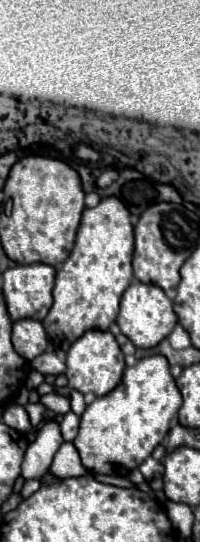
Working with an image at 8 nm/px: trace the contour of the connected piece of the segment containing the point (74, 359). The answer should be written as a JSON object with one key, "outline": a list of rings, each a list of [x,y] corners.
{"outline":[[[88,331],[80,339],[74,341],[74,345],[68,351],[66,357],[66,377],[68,385],[80,393],[94,393],[96,397],[108,395],[116,383],[120,383],[120,375],[124,375],[124,355],[114,339],[112,333],[108,331]]]}

